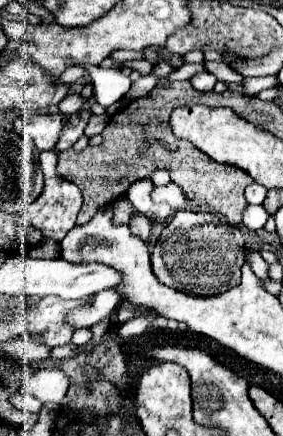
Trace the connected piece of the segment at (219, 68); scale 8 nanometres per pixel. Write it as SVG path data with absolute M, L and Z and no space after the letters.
M203 61L203 67L205 71L213 73L219 81L225 81L225 83L243 83L243 77L239 73L235 73L227 63L223 61Z

